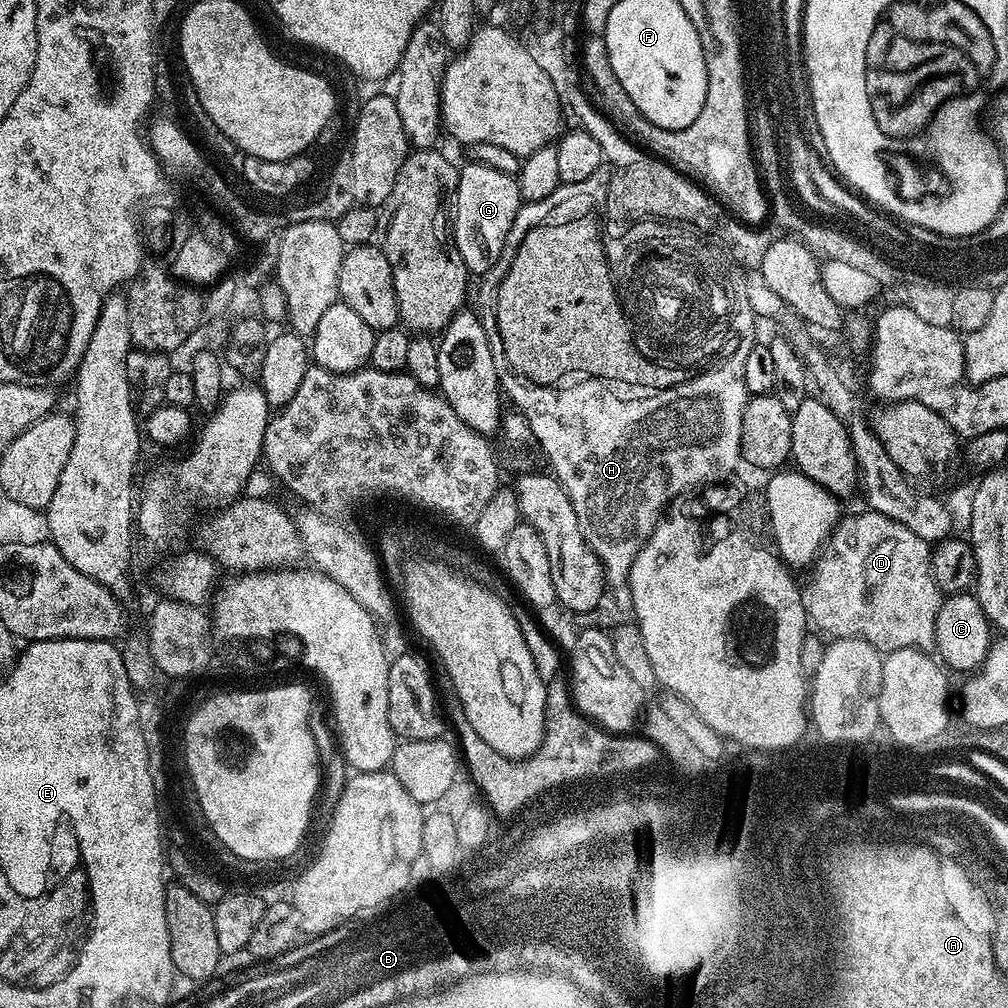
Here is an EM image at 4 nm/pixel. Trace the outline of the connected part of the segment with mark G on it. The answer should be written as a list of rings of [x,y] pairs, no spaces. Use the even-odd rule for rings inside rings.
[[[468,162],[468,165],[460,168],[450,232],[469,273],[483,274],[498,261],[503,243],[509,238],[510,228],[514,225],[515,215],[521,205],[522,199],[515,175],[500,173],[489,165],[477,162]]]

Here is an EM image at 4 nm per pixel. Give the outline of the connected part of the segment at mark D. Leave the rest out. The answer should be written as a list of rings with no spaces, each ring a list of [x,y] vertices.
[[[871,510],[863,511],[856,512],[853,516],[848,516],[848,514],[841,515],[840,520],[836,523],[836,527],[828,535],[828,540],[824,543],[824,547],[821,548],[820,555],[816,557],[815,564],[811,565],[812,581],[809,582],[808,588],[806,584],[802,592],[804,612],[808,615],[808,619],[813,625],[817,624],[821,628],[819,631],[825,637],[843,638],[845,636],[856,636],[860,640],[870,642],[881,654],[902,650],[903,648],[931,649],[936,643],[934,622],[938,618],[942,593],[940,587],[936,584],[936,579],[932,577],[932,548],[929,541],[918,538],[918,534],[914,534],[914,530],[906,530],[906,526],[902,526],[902,522],[894,522],[894,518],[886,518],[886,514],[878,514]]]

